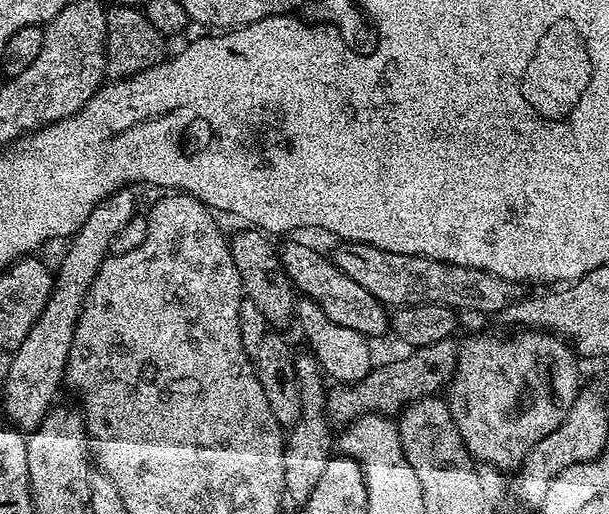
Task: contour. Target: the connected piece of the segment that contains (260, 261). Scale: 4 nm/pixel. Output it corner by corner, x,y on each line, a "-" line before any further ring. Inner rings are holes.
242,228
230,235
233,264
237,264
237,276
241,276
244,299
252,301
260,309
261,316
267,324
275,328
283,328
287,321
292,321
295,313
297,291
291,285
289,276
283,267
280,251
270,237
262,230

